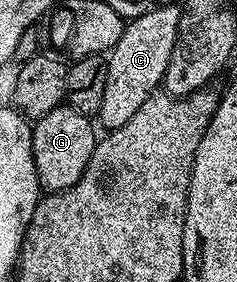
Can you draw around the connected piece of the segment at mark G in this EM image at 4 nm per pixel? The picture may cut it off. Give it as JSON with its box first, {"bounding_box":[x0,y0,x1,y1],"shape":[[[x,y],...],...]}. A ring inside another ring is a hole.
{"bounding_box":[31,106,97,193],"shape":[[[60,106],[49,110],[31,129],[33,142],[33,162],[37,166],[39,187],[44,193],[60,192],[77,182],[89,166],[89,158],[97,143],[96,125],[92,117],[83,116],[76,108]],[[93,124],[93,125],[91,125]]]}

